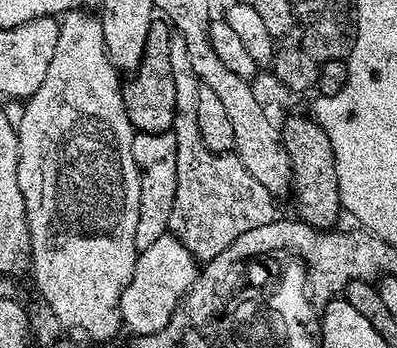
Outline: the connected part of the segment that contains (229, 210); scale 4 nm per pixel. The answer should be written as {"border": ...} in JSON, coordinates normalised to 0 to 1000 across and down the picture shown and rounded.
{"border":[[[443,95],[431,103],[426,175],[436,184],[436,244],[446,244],[436,368],[446,405],[446,566],[436,578],[436,612],[426,612],[426,664],[479,710],[494,747],[519,750],[572,716],[627,658],[688,638],[698,626],[698,572],[627,500],[592,443],[549,445],[506,405],[496,371],[496,256],[506,241],[486,210],[466,106]]]}

